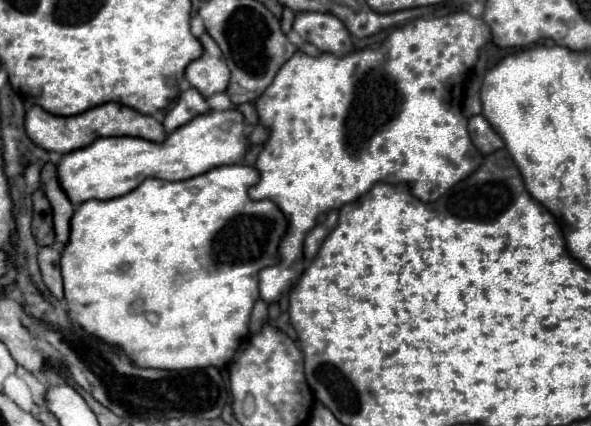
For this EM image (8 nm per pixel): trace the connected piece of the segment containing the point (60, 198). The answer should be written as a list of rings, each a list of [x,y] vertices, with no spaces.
[[[46,162],[42,166],[40,180],[44,184],[44,192],[46,192],[46,196],[48,196],[50,204],[52,204],[52,210],[54,210],[56,240],[60,244],[66,244],[68,242],[68,234],[70,234],[70,218],[72,218],[72,214],[74,214],[77,207],[72,206],[72,202],[68,200],[68,196],[60,188],[58,178],[56,178],[56,166],[52,162]]]

